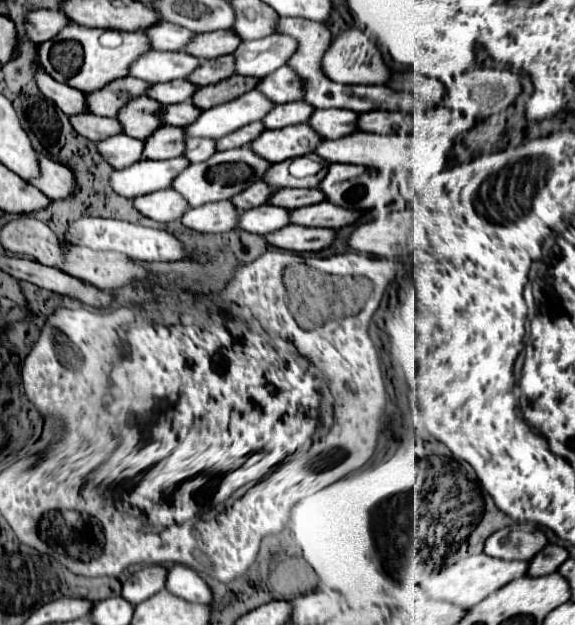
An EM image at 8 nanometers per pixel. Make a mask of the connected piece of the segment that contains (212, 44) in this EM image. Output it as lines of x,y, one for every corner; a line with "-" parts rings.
232,29
202,33
186,47
186,53
200,57
200,59
216,59
222,55
234,53
236,47
240,45
240,41
242,39

